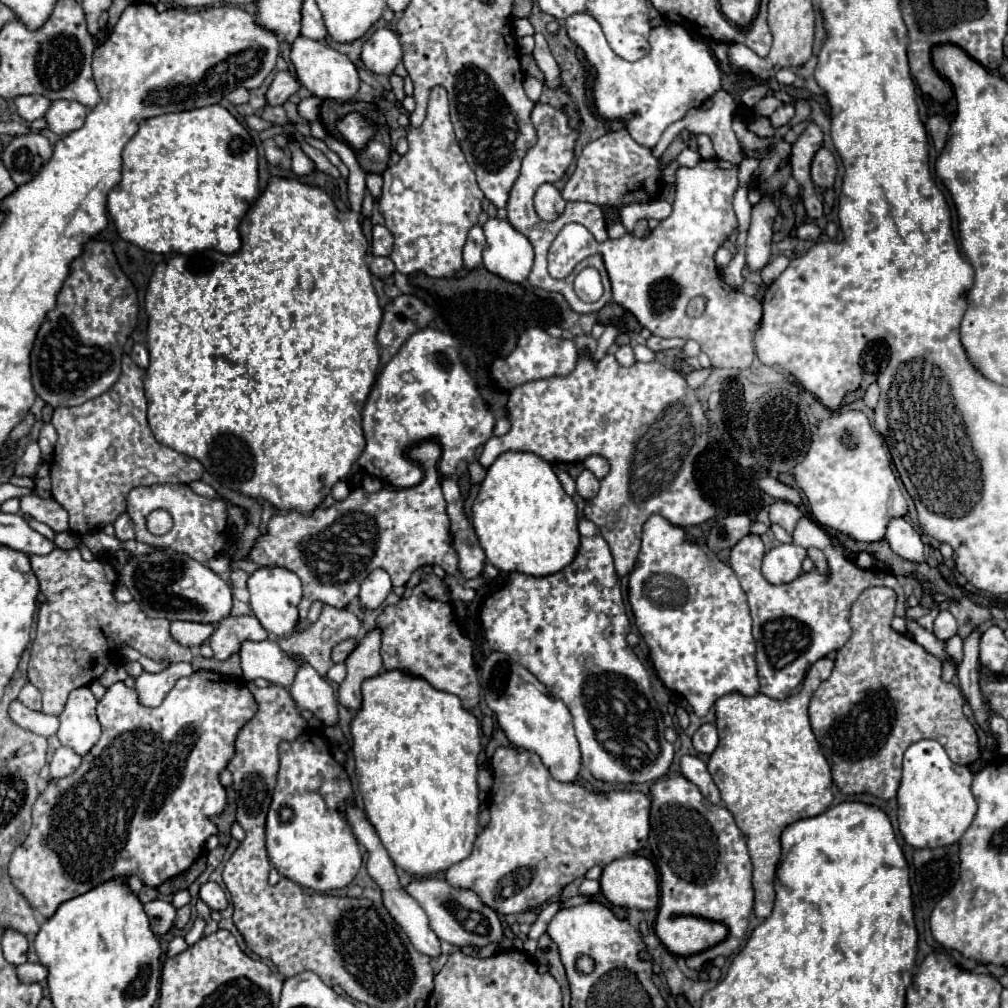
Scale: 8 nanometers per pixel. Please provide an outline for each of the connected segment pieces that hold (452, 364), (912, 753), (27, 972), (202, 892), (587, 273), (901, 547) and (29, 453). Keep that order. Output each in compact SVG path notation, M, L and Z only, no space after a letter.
M425 328L415 332L379 374L363 410L363 434L367 444L357 462L367 474L389 486L411 488L421 482L423 466L409 458L409 448L433 440L441 446L437 468L449 478L455 474L457 462L475 460L477 448L493 436L493 424L495 418L491 410L459 362L459 350L453 338L435 328Z
M919 740L905 750L903 778L897 792L899 832L913 848L937 848L957 842L971 826L977 802L971 794L973 774L967 766L951 762L937 740Z
M25 962L25 964L17 966L17 976L21 982L43 982L47 978L47 974L49 974L47 966L43 966L39 962L35 962L35 964Z
M203 882L199 886L199 898L211 908L211 910L223 910L227 908L227 896L223 892L223 888L217 882Z
M583 268L577 274L577 278L575 278L575 294L583 302L595 302L595 300L601 298L603 286L601 286L599 272L595 268Z
M891 518L887 532L885 532L885 540L889 542L891 550L895 554L899 554L905 560L913 560L913 562L923 562L923 542L919 532L905 520L905 518Z
M31 442L23 454L23 458L15 464L15 476L29 476L33 478L37 466L41 462L41 450L37 442Z

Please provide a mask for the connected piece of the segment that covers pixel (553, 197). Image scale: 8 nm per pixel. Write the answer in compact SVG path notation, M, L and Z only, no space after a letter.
M543 184L535 192L535 210L543 220L557 220L565 210L565 200L553 184Z

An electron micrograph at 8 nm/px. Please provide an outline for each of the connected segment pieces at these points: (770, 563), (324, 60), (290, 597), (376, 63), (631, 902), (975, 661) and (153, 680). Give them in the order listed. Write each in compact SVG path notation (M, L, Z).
M781 544L763 556L761 572L771 584L785 584L801 574L801 562L807 550L797 544Z
M299 34L291 42L289 58L291 58L291 64L295 66L297 80L311 94L315 94L319 98L335 98L339 102L347 102L359 90L359 74L357 74L355 64L347 56L343 56L337 50L333 50L331 46L327 46L325 42L317 42L317 40L311 40L311 38L305 38Z
M263 566L249 576L247 588L251 594L251 600L249 600L251 610L267 632L281 636L285 632L295 630L295 624L299 620L297 604L301 600L301 580L297 578L297 574L293 574L291 570L285 570L283 566Z
M379 28L363 44L361 62L375 74L393 74L395 66L403 56L397 34L391 28Z
M637 854L617 858L609 866L603 868L601 874L601 892L603 896L613 904L613 906L627 906L627 908L637 908L637 910L651 910L657 908L659 904L659 874L655 866Z
M975 628L967 638L965 638L965 652L963 652L963 660L957 666L957 674L959 674L959 684L963 690L963 696L967 698L967 702L971 704L977 724L989 732L989 722L987 722L987 708L983 704L983 696L979 690L979 638L981 632L979 628Z
M189 662L169 664L165 670L161 670L157 674L143 672L135 682L135 690L139 694L141 704L159 706L163 702L163 698L167 696L167 692L175 686L175 682L189 674L193 674L193 666Z

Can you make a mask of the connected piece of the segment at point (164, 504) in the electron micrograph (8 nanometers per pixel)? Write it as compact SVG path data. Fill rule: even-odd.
M157 484L157 486L137 486L127 496L127 512L135 522L135 534L137 540L143 544L149 544L153 548L171 548L175 552L189 554L191 558L199 560L201 564L207 564L213 556L219 554L225 540L229 540L227 532L227 510L223 500L209 500L199 494L195 494L187 484ZM163 508L173 518L171 532L163 536L155 536L145 528L147 516Z

